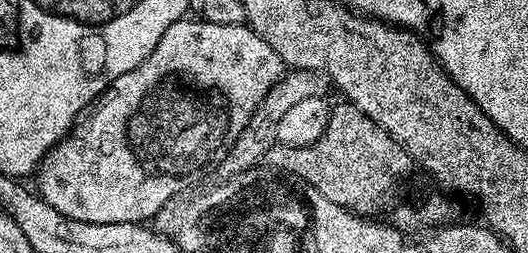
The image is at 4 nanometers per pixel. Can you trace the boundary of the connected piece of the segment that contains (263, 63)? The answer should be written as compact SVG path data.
M184 16L180 21L174 22L168 28L168 32L160 36L160 44L152 48L150 55L139 66L132 68L132 72L124 72L99 98L95 98L89 109L75 121L70 133L47 152L36 171L36 179L38 178L36 190L48 204L52 204L52 208L56 208L56 212L72 220L84 220L88 224L145 223L150 220L146 218L160 213L165 208L166 202L172 201L185 188L186 181L193 174L200 173L209 162L221 163L226 153L232 148L232 144L240 136L240 132L244 130L244 124L248 122L260 100L278 83L284 73L284 63L280 60L280 56L276 56L276 52L272 52L272 48L268 48L268 44L264 44L264 40L260 40L260 36L256 36L256 32L249 26L212 24L197 17L196 19L190 17Z

